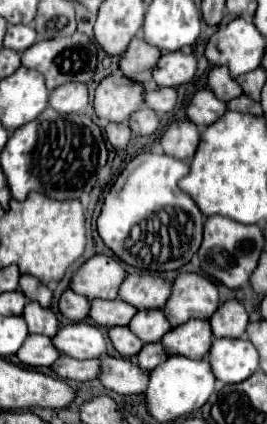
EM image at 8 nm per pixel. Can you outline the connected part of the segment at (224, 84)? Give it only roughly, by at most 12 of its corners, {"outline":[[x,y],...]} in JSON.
{"outline":[[215,66],[207,84],[223,102],[243,94],[229,68]]}

